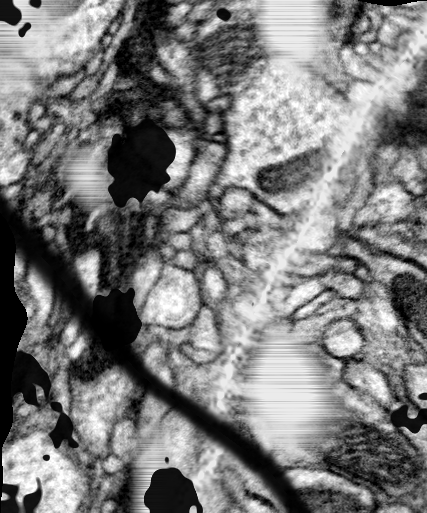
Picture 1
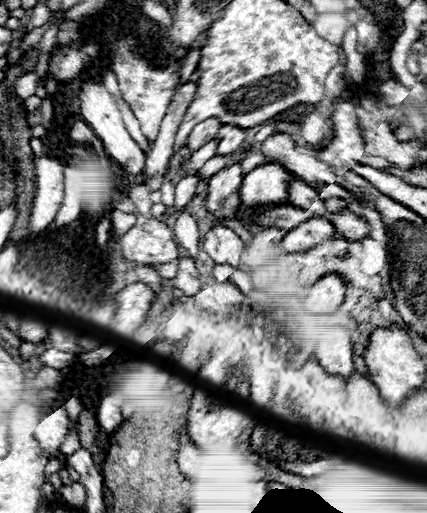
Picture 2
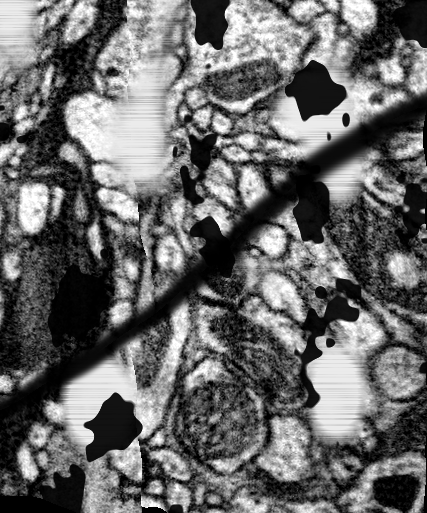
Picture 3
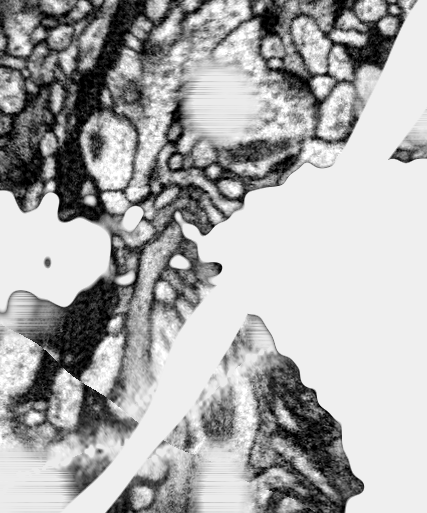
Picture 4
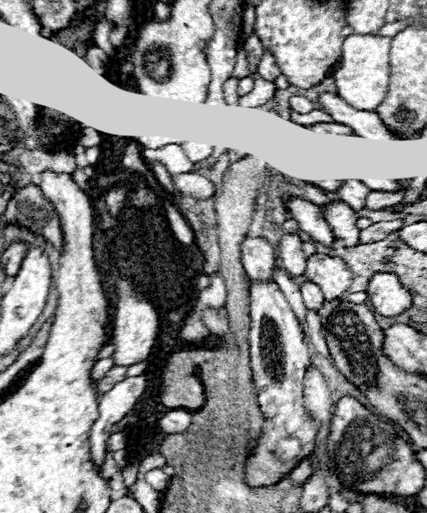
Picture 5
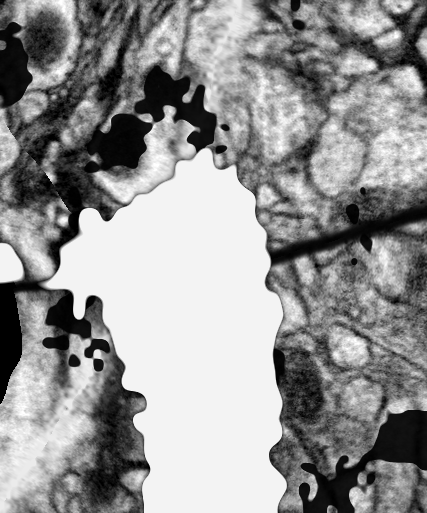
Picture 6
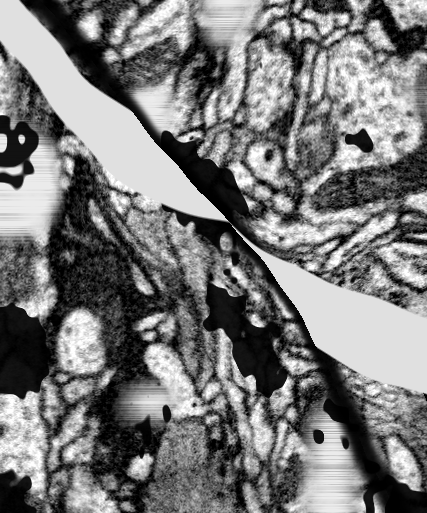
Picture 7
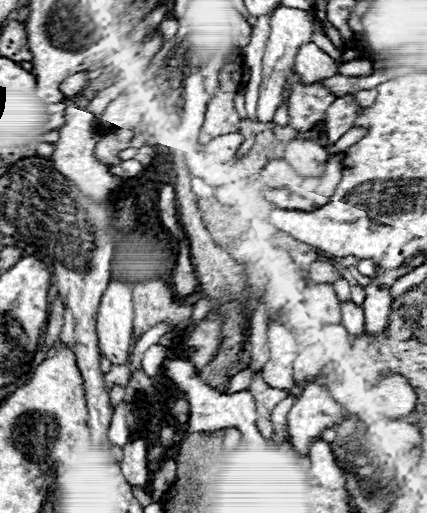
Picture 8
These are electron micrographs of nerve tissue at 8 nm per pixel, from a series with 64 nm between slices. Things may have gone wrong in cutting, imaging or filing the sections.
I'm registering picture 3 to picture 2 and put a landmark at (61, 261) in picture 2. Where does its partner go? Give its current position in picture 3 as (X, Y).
(61, 267)

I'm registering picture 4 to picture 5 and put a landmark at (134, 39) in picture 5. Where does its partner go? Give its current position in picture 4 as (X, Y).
(78, 118)

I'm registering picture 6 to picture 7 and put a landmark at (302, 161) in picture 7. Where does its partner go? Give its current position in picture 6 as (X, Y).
(326, 176)

